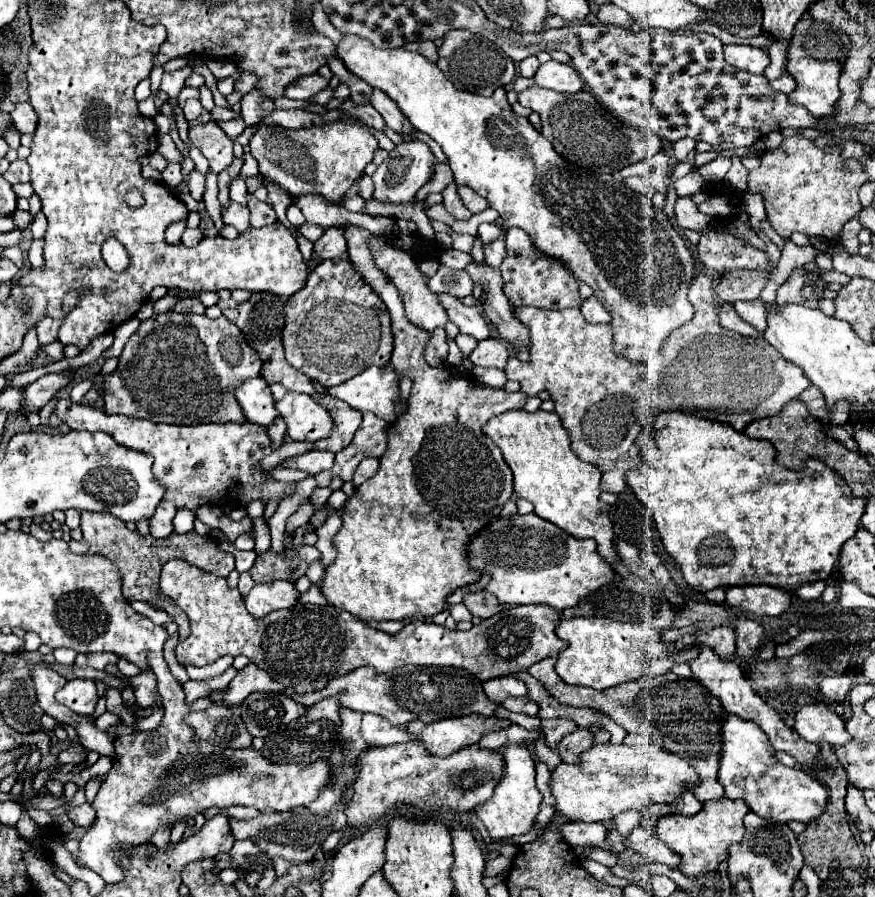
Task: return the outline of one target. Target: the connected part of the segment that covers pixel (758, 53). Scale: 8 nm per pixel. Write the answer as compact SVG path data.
M729 44L729 46L723 46L723 50L725 50L725 60L731 66L751 72L751 74L763 74L763 70L769 64L769 56L763 50L753 48L753 46Z

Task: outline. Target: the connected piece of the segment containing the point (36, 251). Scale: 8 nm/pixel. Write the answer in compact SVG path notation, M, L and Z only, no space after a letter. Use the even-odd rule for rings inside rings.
M33 240L29 248L29 264L31 268L43 268L43 240Z

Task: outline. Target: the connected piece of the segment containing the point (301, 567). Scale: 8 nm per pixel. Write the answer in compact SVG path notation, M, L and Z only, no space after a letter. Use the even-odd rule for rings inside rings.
M285 540L285 550L283 554L275 556L269 552L259 554L253 568L249 574L257 584L261 582L273 582L273 580L289 580L295 582L299 576L305 574L307 566L315 560L319 560L321 554L317 548L311 546L301 546L297 552L293 552L291 540Z

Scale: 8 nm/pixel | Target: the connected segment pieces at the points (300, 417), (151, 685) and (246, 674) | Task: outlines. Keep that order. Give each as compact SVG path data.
M287 392L281 400L275 402L275 408L283 416L287 424L287 434L293 440L317 442L329 436L333 428L333 420L329 412L309 394Z
M141 672L139 676L131 678L131 686L135 692L135 700L141 708L155 706L157 700L157 680L153 672Z
M247 664L225 688L223 692L223 704L225 706L241 706L241 702L251 692L277 692L279 686L255 664Z

